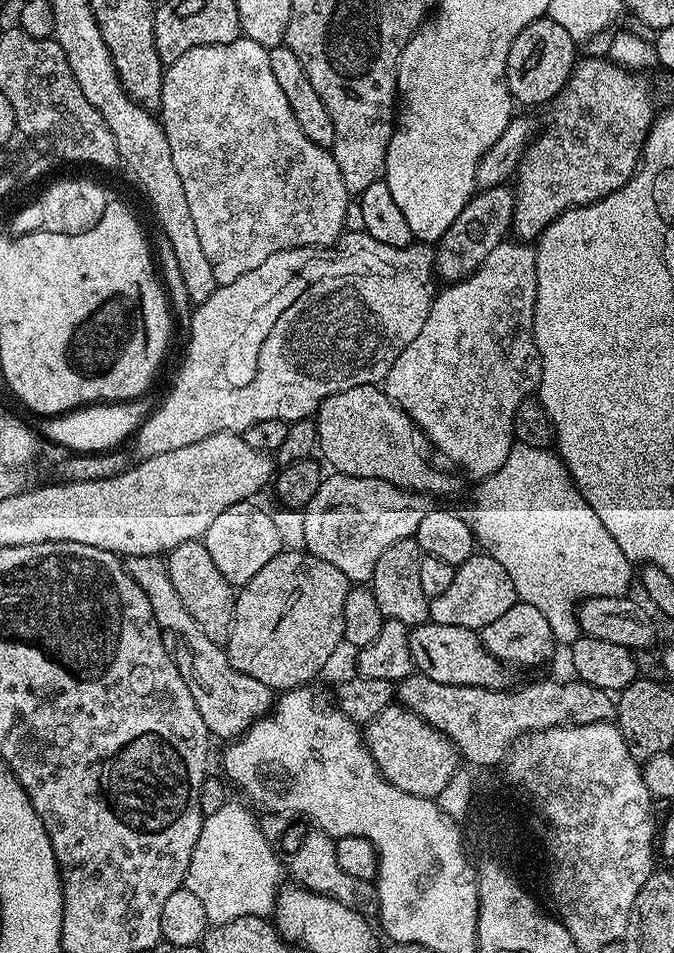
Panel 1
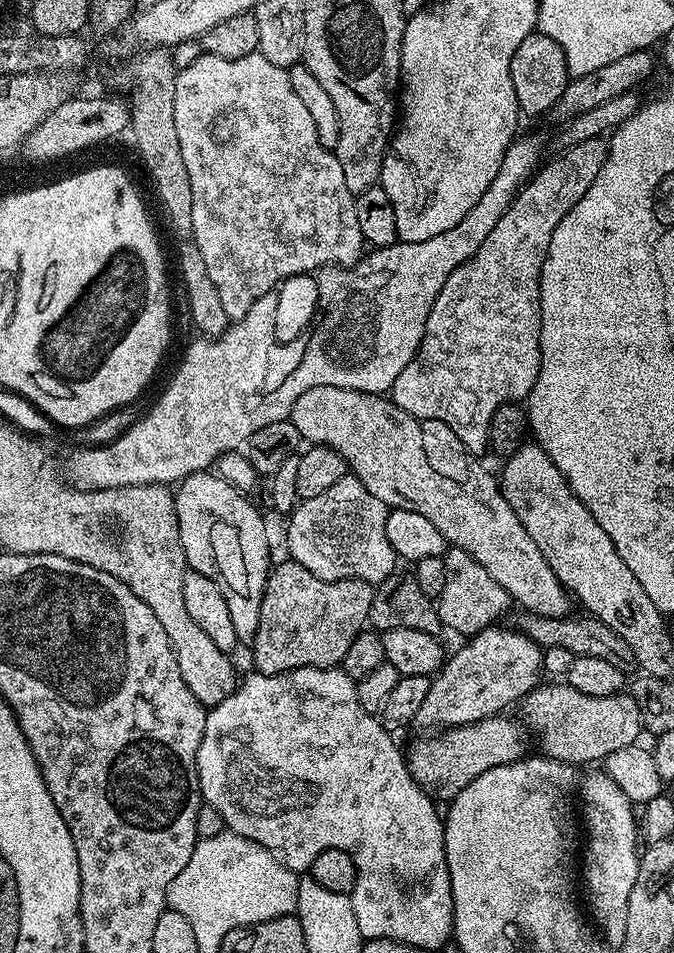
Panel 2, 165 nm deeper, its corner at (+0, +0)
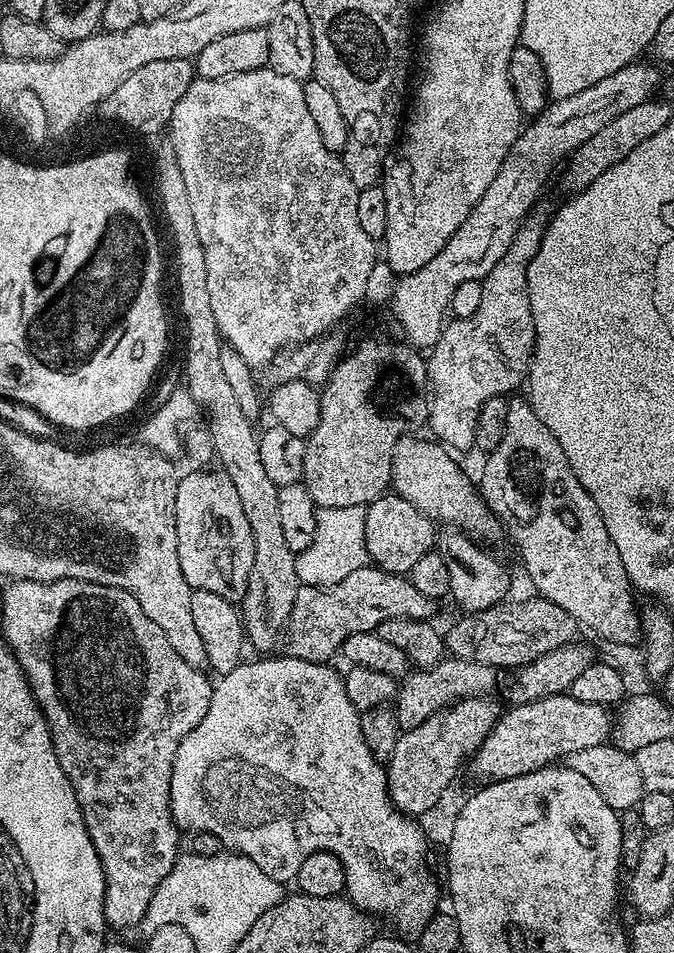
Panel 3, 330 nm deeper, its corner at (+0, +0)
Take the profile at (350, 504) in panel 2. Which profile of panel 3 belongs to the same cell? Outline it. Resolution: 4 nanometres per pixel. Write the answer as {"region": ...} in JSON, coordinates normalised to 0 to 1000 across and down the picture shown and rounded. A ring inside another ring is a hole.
{"region":[[[537,529],[470,533],[466,567],[439,584],[439,604],[447,614],[487,617],[491,613],[507,611],[513,602],[525,602],[525,598],[542,595],[547,591],[543,577],[545,538],[545,532]]]}

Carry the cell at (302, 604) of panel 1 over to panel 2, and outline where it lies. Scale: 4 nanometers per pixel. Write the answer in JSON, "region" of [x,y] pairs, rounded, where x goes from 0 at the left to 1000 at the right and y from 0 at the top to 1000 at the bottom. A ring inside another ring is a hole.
{"region":[[[423,587],[423,592],[415,592],[402,597],[398,601],[398,610],[392,616],[392,626],[389,627],[389,640],[383,648],[383,665],[371,673],[374,680],[374,693],[378,704],[405,709],[407,707],[418,707],[429,705],[438,701],[496,701],[504,699],[513,690],[513,684],[524,677],[525,672],[531,669],[534,663],[542,662],[546,655],[546,645],[549,644],[549,632],[552,631],[553,614],[545,613],[540,609],[479,609],[466,602],[460,602],[460,598],[454,598],[454,594],[439,591],[438,588]]]}

